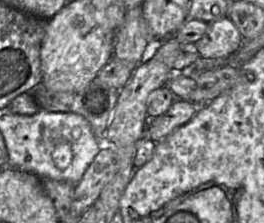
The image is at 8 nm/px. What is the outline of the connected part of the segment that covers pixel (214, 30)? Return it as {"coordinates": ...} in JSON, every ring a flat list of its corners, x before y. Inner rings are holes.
{"coordinates":[[229,17,209,24,206,33,195,45,203,58,227,58,235,54,243,38]]}

